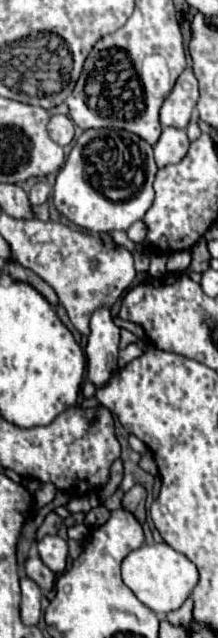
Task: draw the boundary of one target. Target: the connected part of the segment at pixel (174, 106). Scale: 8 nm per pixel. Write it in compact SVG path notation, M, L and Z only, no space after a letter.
M186 68L178 76L168 98L162 102L160 124L174 126L174 128L186 128L196 102L198 102L198 80L192 68Z

